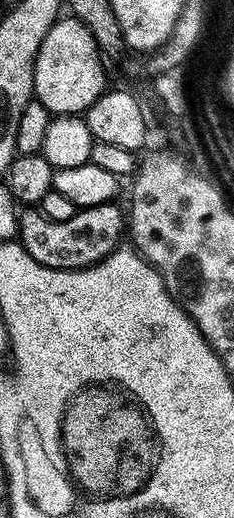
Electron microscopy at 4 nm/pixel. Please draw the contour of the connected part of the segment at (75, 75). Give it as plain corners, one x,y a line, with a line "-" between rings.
60,17
43,38
35,62
34,97
52,115
80,115
106,91
105,70
96,37
80,19

